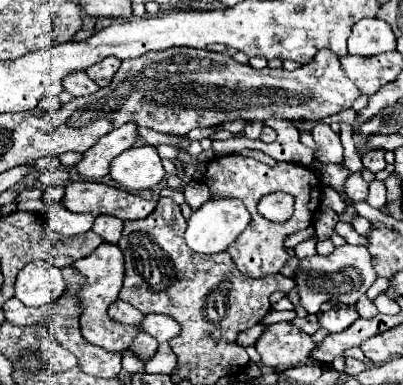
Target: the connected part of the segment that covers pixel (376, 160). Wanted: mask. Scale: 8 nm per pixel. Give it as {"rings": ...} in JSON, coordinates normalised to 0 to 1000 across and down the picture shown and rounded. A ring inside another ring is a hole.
{"rings":[[[918,387],[913,397],[903,397],[898,423],[903,423],[908,439],[918,439],[923,449],[933,449],[933,444],[943,444],[943,439],[958,434],[953,403],[958,403],[958,392],[948,392],[948,387]]]}

